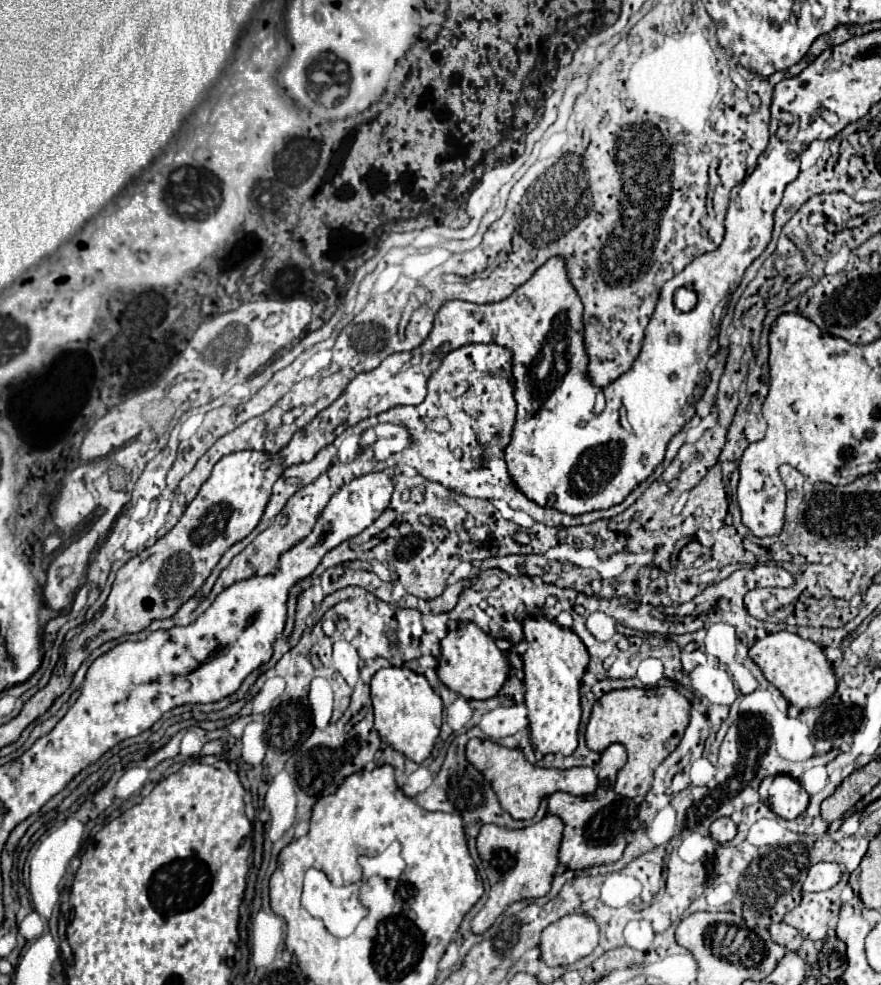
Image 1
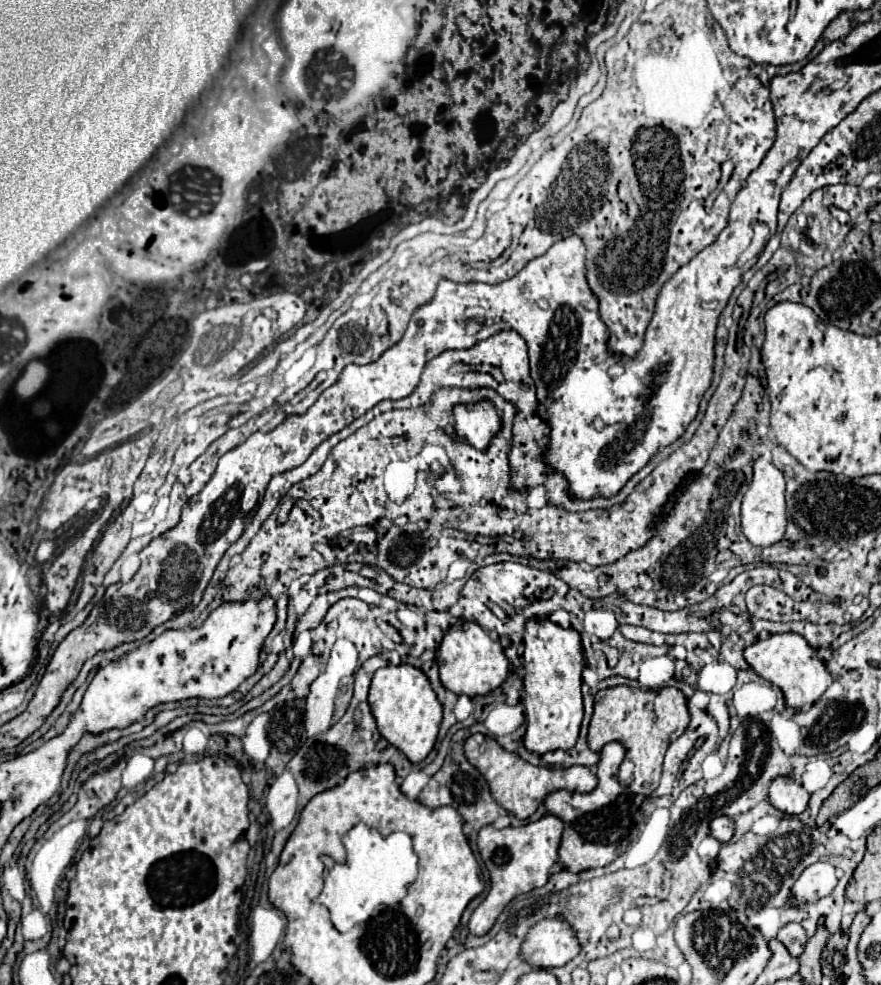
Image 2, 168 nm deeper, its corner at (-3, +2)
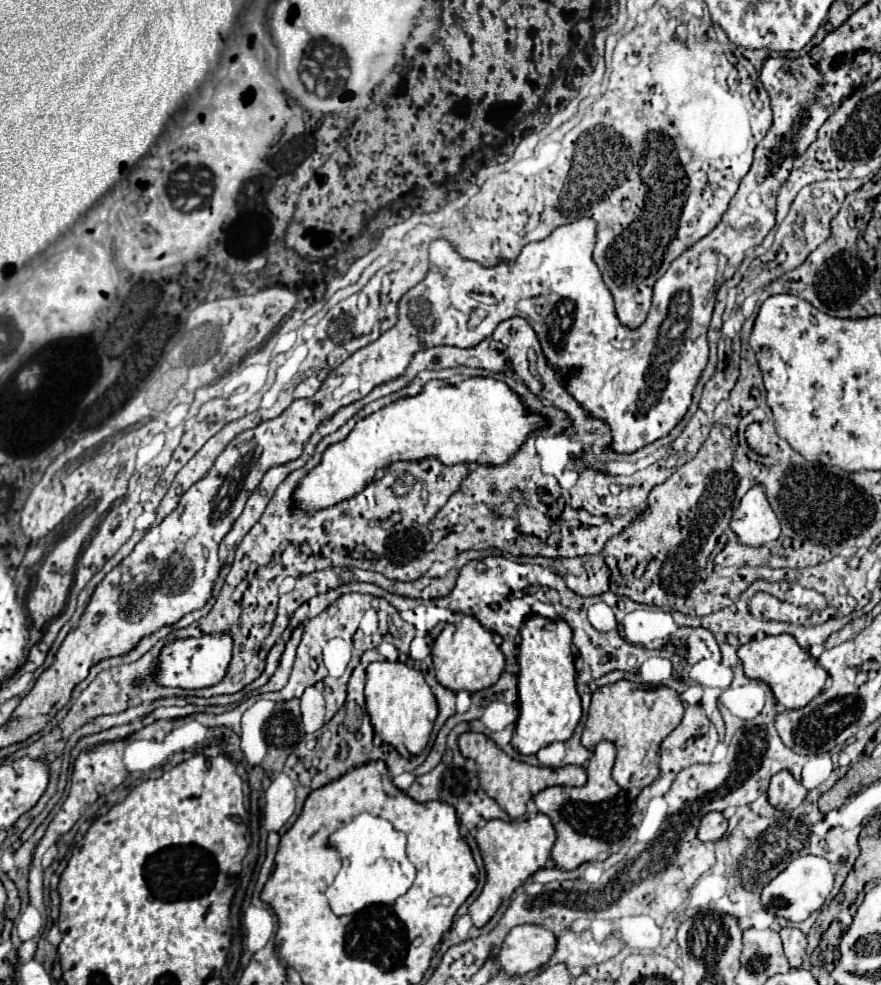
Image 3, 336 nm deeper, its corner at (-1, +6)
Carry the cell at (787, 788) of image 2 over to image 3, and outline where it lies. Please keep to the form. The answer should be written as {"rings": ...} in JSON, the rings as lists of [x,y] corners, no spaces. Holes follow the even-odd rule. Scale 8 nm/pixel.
{"rings":[[[788,771],[776,773],[768,787],[770,805],[774,805],[776,809],[784,809],[784,811],[796,809],[804,801],[806,795],[808,791],[804,789],[804,785],[798,783]]]}

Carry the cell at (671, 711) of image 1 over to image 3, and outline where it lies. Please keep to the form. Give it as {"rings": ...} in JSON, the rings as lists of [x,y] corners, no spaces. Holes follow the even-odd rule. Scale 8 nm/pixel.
{"rings":[[[622,679],[592,693],[592,705],[588,709],[588,719],[582,733],[582,745],[586,749],[594,749],[600,741],[612,741],[618,751],[612,769],[614,781],[622,789],[644,789],[658,777],[660,743],[672,729],[676,729],[676,725],[680,725],[682,717],[684,705],[674,689],[644,689],[640,683]]]}

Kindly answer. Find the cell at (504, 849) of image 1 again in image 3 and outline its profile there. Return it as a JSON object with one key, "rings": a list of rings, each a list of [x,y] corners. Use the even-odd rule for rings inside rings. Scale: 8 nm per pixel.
{"rings":[[[538,813],[532,819],[526,821],[502,821],[502,819],[492,819],[486,821],[484,825],[478,827],[476,833],[476,843],[480,849],[480,855],[484,859],[486,867],[486,883],[482,893],[476,897],[476,901],[468,907],[468,913],[472,917],[472,923],[476,927],[484,927],[496,909],[502,905],[504,899],[508,899],[514,889],[518,889],[530,875],[540,871],[550,857],[550,849],[556,841],[554,827],[550,819],[542,813]]]}

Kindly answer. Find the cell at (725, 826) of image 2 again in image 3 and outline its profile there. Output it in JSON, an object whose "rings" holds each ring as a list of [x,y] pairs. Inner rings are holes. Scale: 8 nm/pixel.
{"rings":[[[712,811],[700,819],[696,837],[700,841],[718,841],[726,833],[726,827],[728,827],[728,821],[722,817],[722,813]]]}

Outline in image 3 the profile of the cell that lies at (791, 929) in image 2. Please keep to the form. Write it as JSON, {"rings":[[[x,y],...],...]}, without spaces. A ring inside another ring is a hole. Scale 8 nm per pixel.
{"rings":[[[786,927],[780,931],[780,937],[784,943],[784,953],[788,957],[790,967],[800,967],[806,953],[806,935],[796,927]]]}

